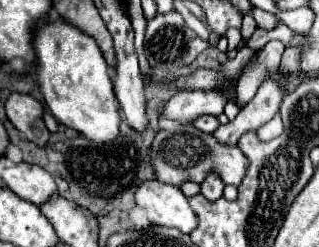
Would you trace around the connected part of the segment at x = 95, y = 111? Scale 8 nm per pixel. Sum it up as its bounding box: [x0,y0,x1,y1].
[33,20,121,144]

